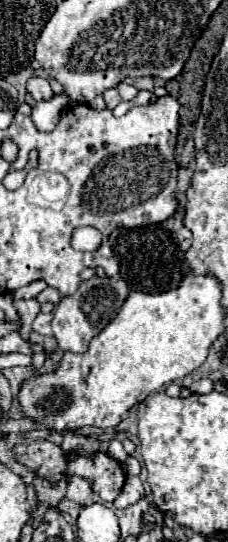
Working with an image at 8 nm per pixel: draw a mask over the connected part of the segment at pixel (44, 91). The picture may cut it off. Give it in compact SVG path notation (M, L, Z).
M32 76L26 84L28 92L34 96L34 100L48 100L54 92L52 92L52 86L48 82L48 78L42 78L42 76Z

